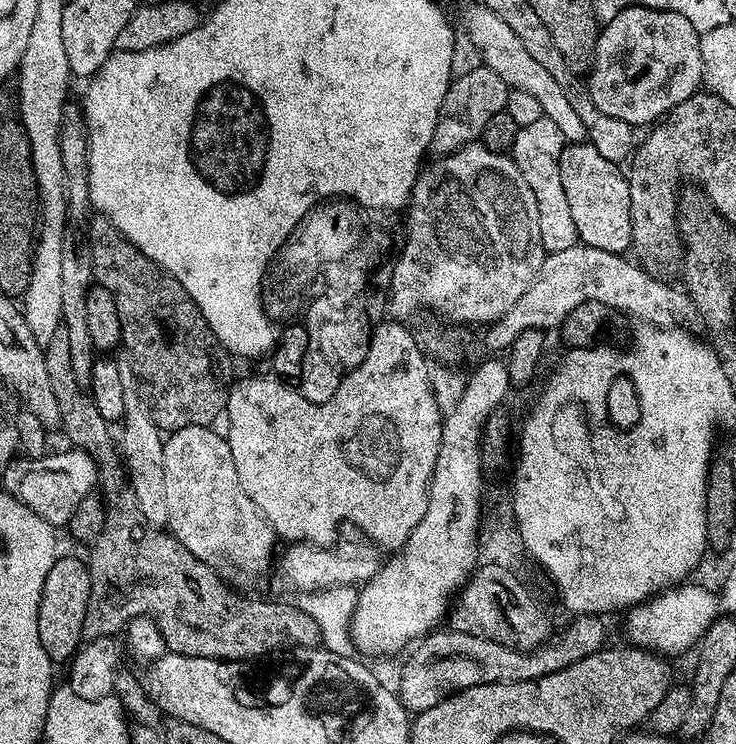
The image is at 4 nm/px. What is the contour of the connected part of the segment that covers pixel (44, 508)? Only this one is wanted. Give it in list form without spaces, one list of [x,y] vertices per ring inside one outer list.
[[[69,447],[67,451],[56,453],[53,451],[40,460],[17,459],[9,464],[2,474],[3,491],[30,506],[34,514],[46,518],[46,522],[50,522],[53,526],[67,525],[68,519],[74,514],[74,506],[78,506],[82,498],[93,495],[98,484],[96,461],[92,459],[91,454],[73,447]]]

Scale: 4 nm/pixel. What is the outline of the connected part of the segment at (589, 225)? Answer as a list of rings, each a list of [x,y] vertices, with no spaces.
[[[587,142],[583,144],[565,143],[560,151],[560,169],[562,170],[562,190],[566,190],[566,202],[570,202],[570,214],[574,217],[574,226],[579,243],[594,246],[607,252],[627,253],[632,246],[632,223],[630,222],[630,186],[627,175],[598,150]]]

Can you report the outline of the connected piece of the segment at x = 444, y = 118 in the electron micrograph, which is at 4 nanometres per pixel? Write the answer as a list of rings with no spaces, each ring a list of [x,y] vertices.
[[[481,66],[478,70],[470,70],[470,74],[455,77],[446,90],[446,98],[442,98],[442,110],[438,114],[438,126],[434,130],[431,151],[437,157],[448,156],[451,152],[459,152],[468,144],[479,141],[482,130],[486,130],[486,122],[494,118],[494,114],[505,111],[508,107],[509,87],[494,70]]]

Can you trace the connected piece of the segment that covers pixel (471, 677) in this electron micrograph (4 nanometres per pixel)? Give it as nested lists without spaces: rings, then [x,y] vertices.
[[[577,615],[569,622],[565,632],[557,631],[542,646],[530,652],[514,650],[510,646],[498,646],[498,642],[474,638],[474,634],[465,632],[431,631],[411,649],[412,657],[405,662],[404,669],[400,672],[400,702],[409,713],[415,714],[432,708],[444,699],[446,693],[451,694],[461,688],[526,682],[542,678],[546,674],[554,674],[605,647],[604,624],[600,620],[603,619],[599,615]]]

